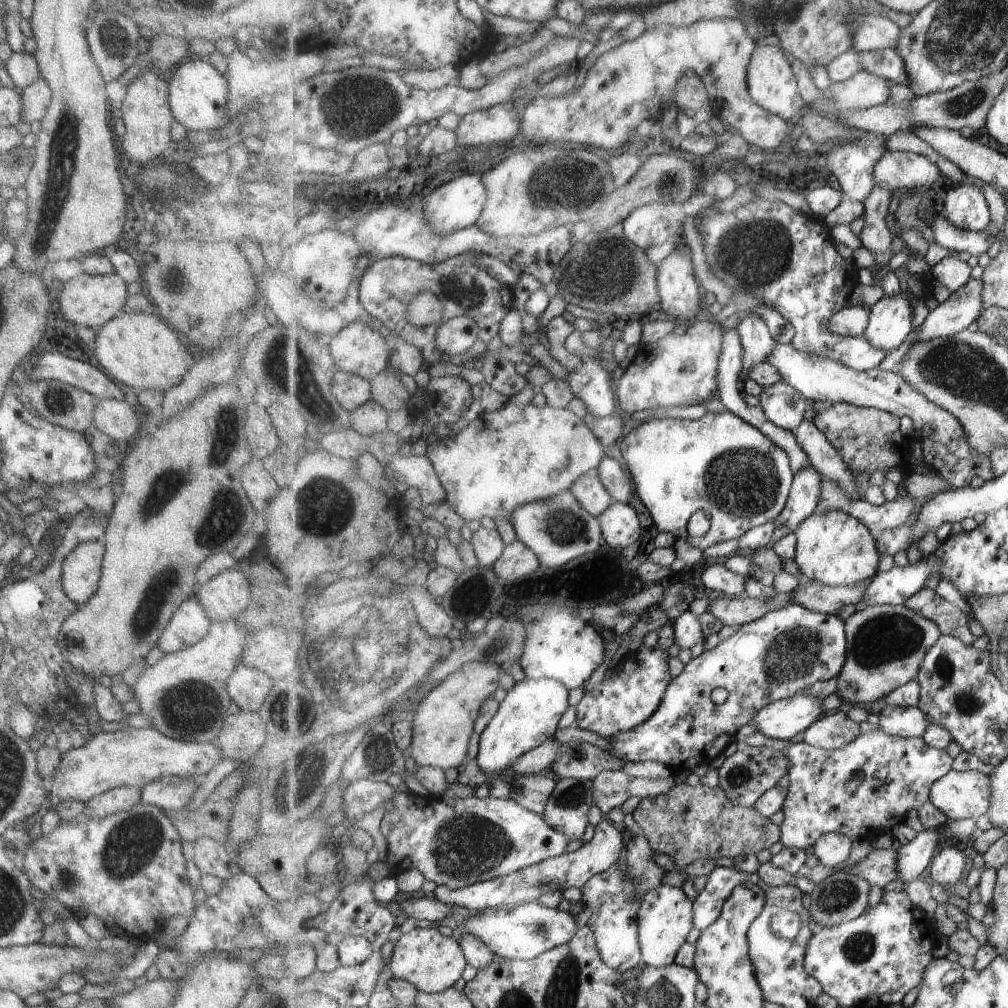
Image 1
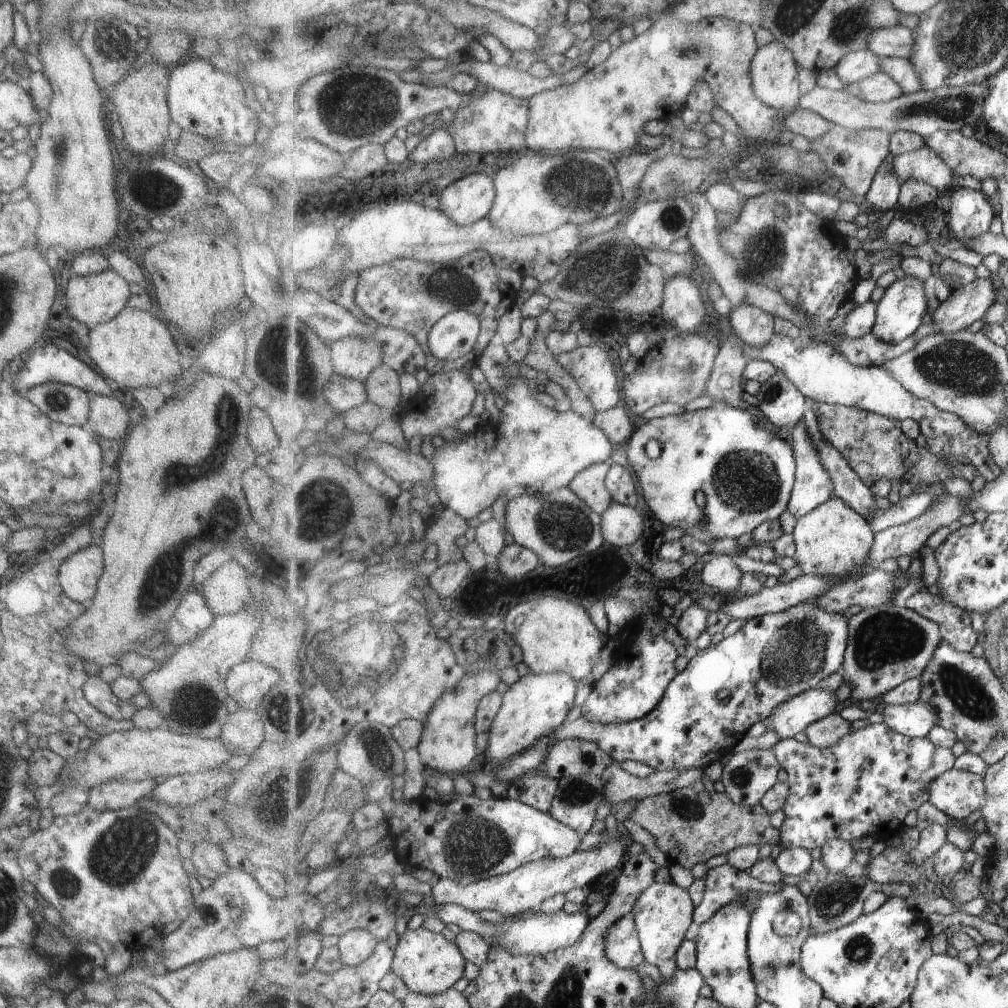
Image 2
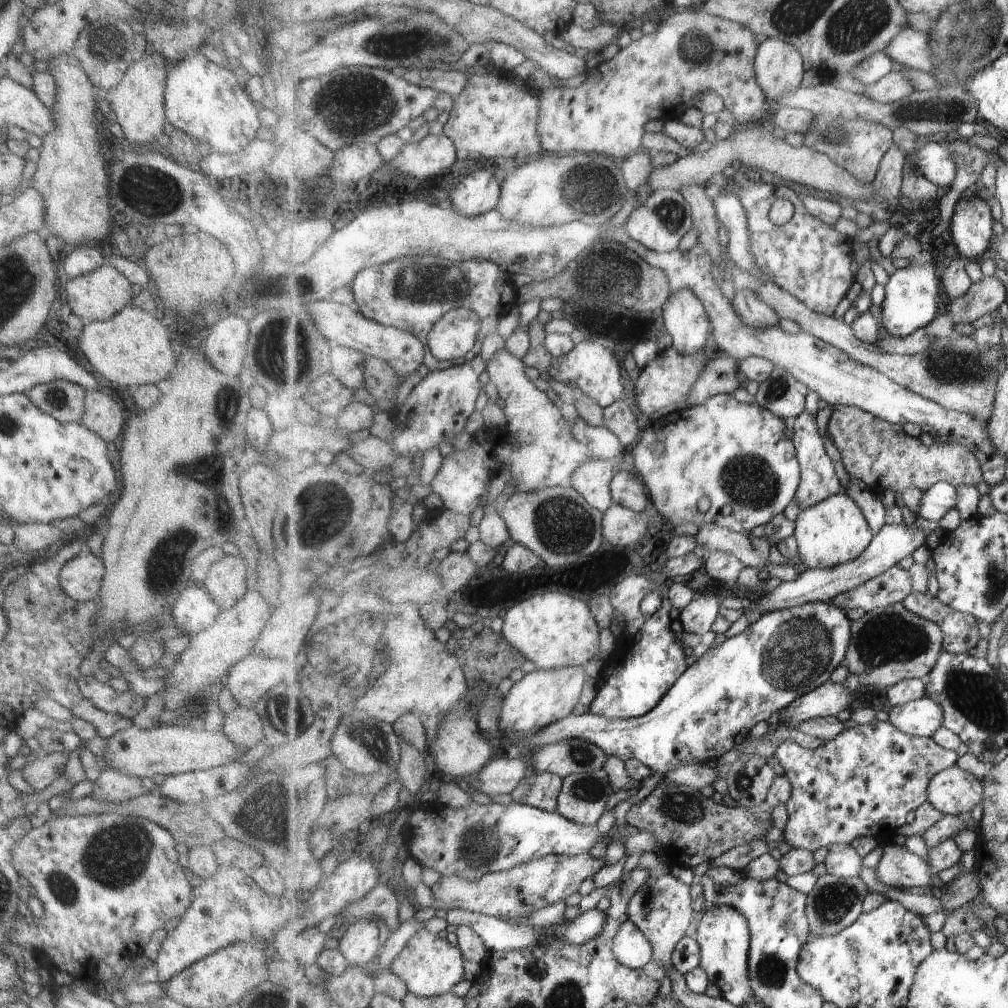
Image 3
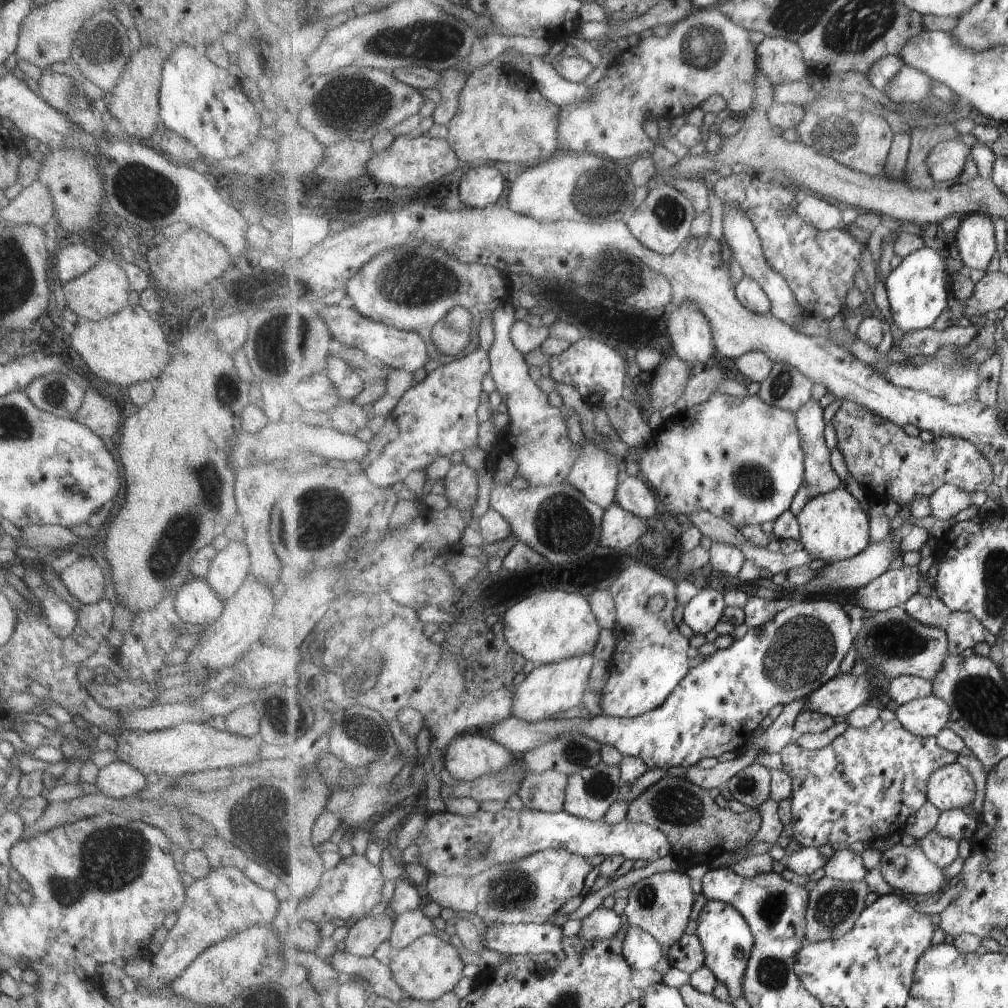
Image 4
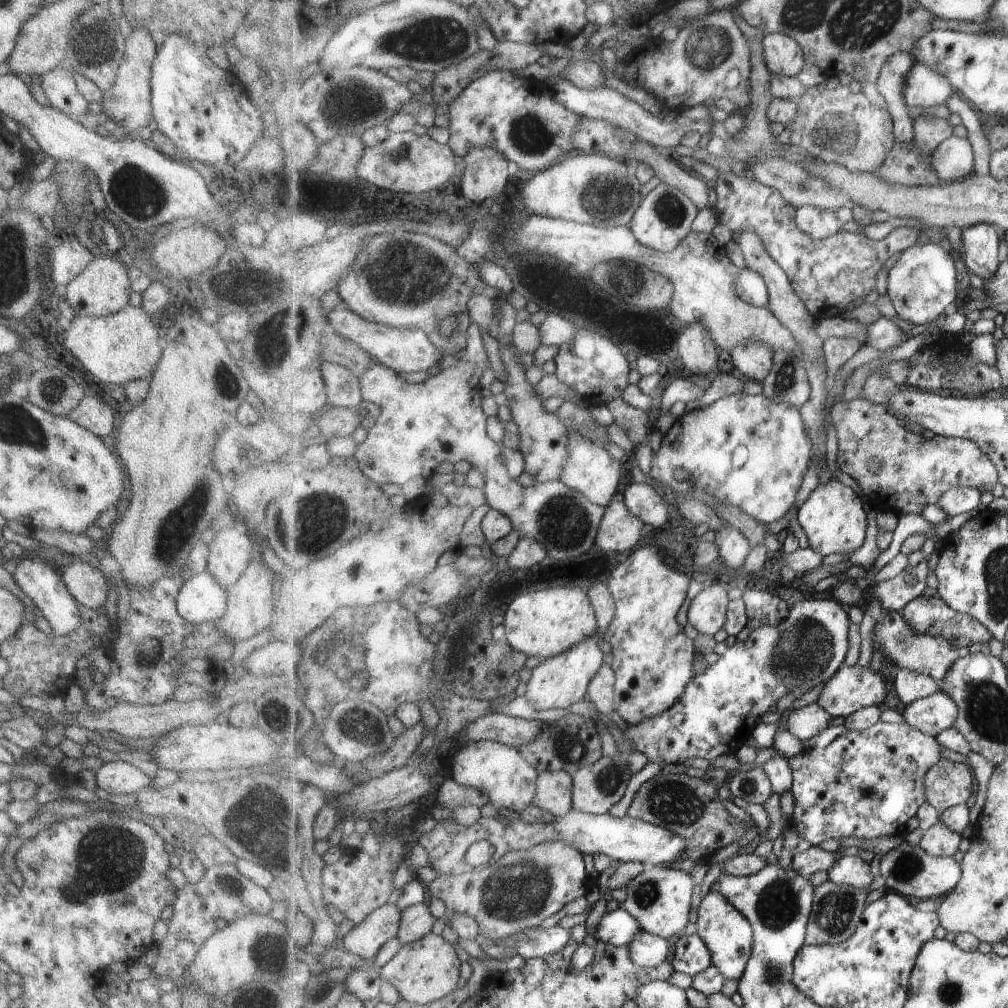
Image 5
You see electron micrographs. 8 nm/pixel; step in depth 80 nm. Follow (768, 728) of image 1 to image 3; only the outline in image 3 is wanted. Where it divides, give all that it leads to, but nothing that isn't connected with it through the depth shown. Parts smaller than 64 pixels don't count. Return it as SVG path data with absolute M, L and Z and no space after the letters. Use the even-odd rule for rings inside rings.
M829 681L815 690L804 694L793 701L781 715L779 723L785 722L792 731L807 719L828 717L850 709L855 698L855 691L850 692L841 683Z

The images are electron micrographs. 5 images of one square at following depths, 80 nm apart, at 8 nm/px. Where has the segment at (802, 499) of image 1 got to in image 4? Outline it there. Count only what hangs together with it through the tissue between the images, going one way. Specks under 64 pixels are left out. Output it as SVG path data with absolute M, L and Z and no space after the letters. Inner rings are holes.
M815 398L796 412L797 426L805 451L805 484L809 499L843 487L841 478L831 468L831 450L825 444L823 408Z

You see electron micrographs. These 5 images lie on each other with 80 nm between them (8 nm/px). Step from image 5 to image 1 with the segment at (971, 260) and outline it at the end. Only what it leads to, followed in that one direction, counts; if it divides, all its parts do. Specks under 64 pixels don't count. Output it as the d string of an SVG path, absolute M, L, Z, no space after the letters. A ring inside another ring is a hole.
M948 183L942 212L959 228L985 231L991 222L989 205L984 195L983 184Z

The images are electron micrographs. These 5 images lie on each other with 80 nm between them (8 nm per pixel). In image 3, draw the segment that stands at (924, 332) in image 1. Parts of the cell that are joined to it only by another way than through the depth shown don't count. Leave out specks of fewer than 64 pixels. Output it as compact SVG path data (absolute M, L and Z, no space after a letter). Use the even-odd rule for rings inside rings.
M983 277L983 280L972 283L963 296L950 299L944 314L951 316L954 324L970 324L997 310L1005 298L1007 288L999 278Z

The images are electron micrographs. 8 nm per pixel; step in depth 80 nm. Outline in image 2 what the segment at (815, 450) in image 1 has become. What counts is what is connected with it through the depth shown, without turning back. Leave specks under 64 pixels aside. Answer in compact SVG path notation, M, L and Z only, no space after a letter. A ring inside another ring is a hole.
M808 409L804 416L812 445L818 450L823 466L830 472L835 490L834 496L842 498L851 508L854 508L865 518L870 518L877 508L875 496L869 486L855 472L855 469L845 460L840 450L826 438L820 429L816 410Z

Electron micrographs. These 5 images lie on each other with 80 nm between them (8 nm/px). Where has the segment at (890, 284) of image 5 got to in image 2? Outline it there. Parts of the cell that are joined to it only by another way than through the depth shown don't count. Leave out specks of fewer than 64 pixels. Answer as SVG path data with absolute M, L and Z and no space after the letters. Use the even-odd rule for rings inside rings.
M907 275L906 278L895 280L885 290L875 308L876 321L872 328L872 337L888 342L890 345L898 345L915 334L915 330L923 324L923 316L927 314L927 308L929 308L923 282L921 279Z

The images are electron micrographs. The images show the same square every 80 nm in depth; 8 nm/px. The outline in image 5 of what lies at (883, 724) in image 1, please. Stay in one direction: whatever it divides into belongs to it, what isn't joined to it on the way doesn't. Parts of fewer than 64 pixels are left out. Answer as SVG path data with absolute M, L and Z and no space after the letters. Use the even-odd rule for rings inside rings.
M942 690L905 706L901 713L913 728L936 737L955 726L960 710L957 703Z

